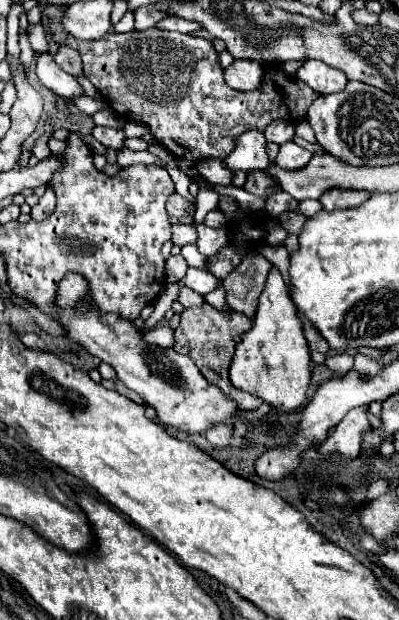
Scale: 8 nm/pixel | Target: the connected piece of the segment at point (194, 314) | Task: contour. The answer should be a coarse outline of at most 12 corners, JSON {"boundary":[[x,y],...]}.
{"boundary":[[211,305],[181,313],[173,349],[195,361],[203,377],[237,407],[261,399],[227,377],[235,337],[251,329],[243,313]]}

